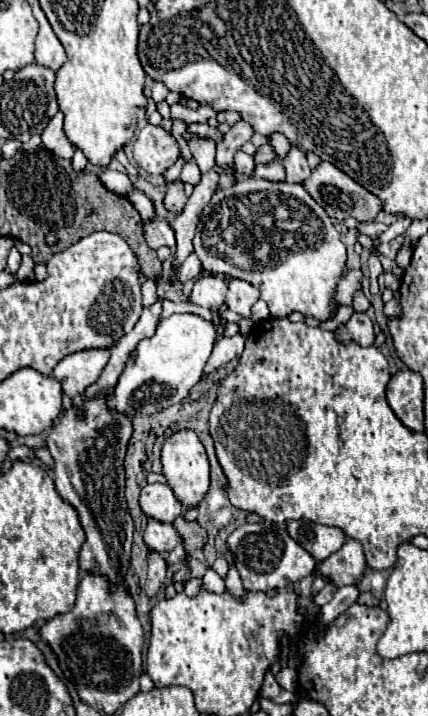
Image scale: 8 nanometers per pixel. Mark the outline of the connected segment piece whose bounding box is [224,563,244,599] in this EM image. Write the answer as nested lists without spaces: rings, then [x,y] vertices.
[[[234,563],[230,565],[230,571],[228,571],[228,575],[226,575],[226,589],[232,593],[232,595],[236,595],[238,599],[240,597],[244,597],[244,587],[242,587],[242,579],[240,579],[240,575],[238,575],[238,571],[236,571],[236,567],[234,567]]]

